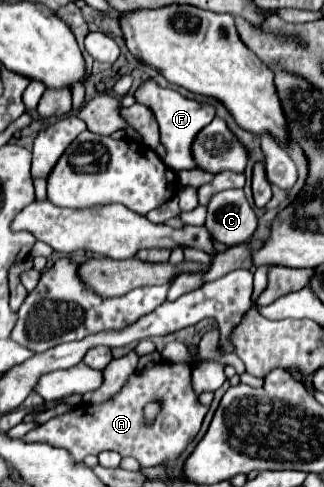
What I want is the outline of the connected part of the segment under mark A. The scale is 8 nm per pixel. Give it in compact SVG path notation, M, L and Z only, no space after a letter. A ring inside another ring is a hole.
M160 361L146 371L132 373L124 387L104 403L82 403L72 411L52 417L48 423L32 429L22 439L46 441L56 447L66 447L76 461L84 461L86 455L98 455L102 451L118 451L122 457L136 457L144 469L168 467L174 463L188 443L198 435L208 407L198 401L192 387L192 365ZM150 401L160 403L160 413L154 423L146 423L144 407Z

